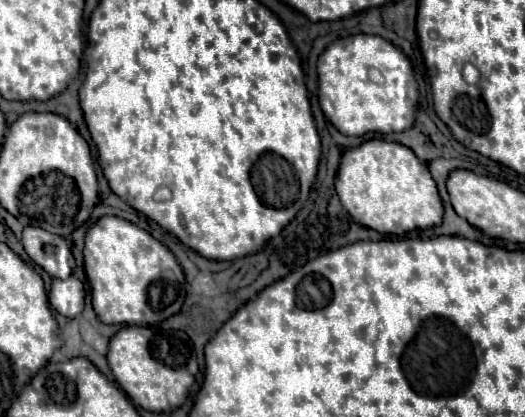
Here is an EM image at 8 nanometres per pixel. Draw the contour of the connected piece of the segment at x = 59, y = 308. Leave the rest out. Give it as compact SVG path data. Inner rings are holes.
M71 275L71 279L53 279L49 291L49 305L59 315L73 319L83 311L85 305L85 287L83 283Z

